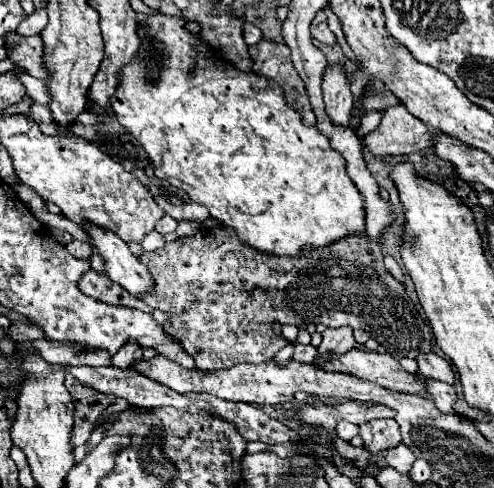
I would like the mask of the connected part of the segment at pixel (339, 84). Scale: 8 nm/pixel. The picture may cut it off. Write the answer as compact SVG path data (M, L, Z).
M327 66L323 76L323 96L325 96L325 110L331 122L351 128L353 98L341 66Z

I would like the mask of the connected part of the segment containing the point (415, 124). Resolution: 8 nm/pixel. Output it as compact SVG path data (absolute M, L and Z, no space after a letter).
M397 104L389 108L381 124L365 136L365 144L379 158L411 154L433 148L433 134L423 122L407 112L403 104Z

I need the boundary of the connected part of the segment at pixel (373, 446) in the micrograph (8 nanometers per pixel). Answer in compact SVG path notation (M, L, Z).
M367 422L359 426L359 436L363 438L365 448L369 448L373 454L401 444L399 426L371 426L371 422Z

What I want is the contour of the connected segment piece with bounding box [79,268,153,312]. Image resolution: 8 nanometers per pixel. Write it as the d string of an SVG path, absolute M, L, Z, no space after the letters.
M93 268L81 276L79 280L79 290L85 296L91 296L95 300L101 300L105 304L115 304L115 306L129 306L129 308L137 308L143 312L153 312L151 306L143 304L141 300L137 300L135 296L131 296L129 292L125 292L119 284L115 284L111 278L107 278L105 274L95 272Z

